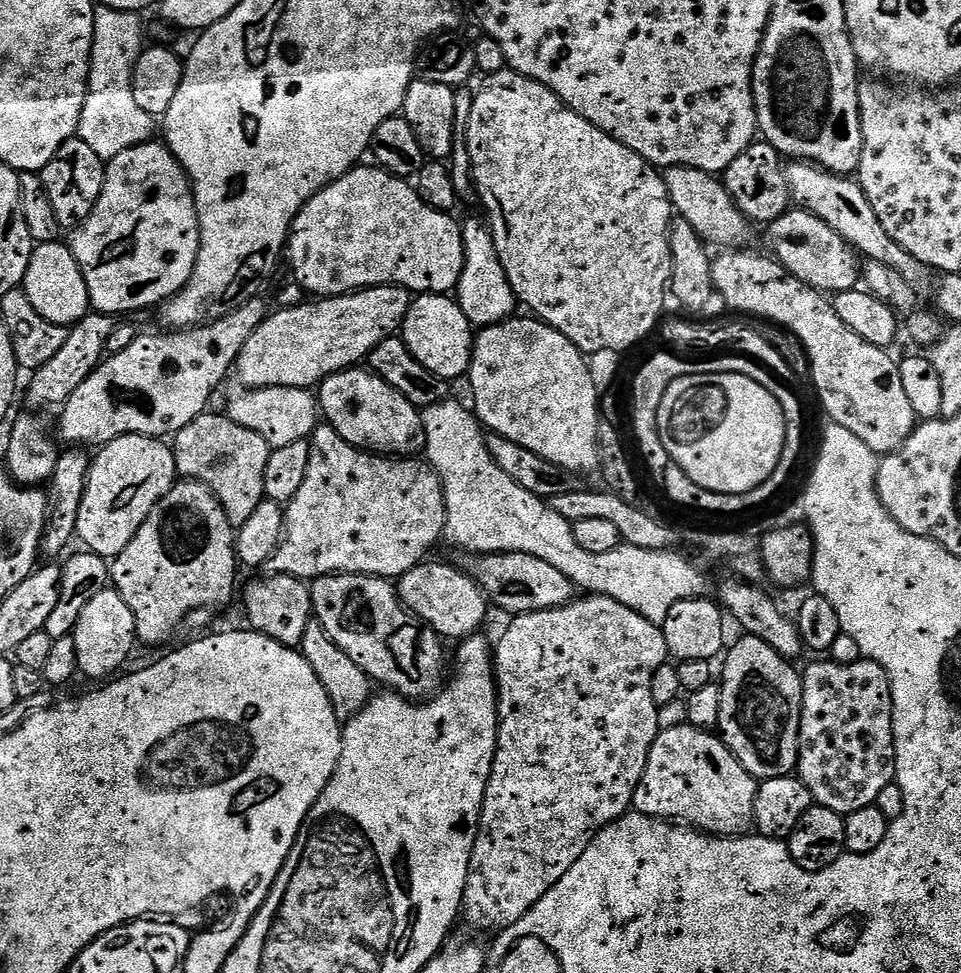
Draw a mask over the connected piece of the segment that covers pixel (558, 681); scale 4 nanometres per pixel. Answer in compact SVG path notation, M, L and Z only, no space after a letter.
M584 594L579 598L573 598L566 606L558 606L554 610L521 612L509 620L512 621L509 622L508 629L501 634L500 641L495 641L494 644L500 733L496 739L496 757L486 786L484 805L480 811L480 829L470 858L462 909L463 923L468 923L476 932L493 931L492 933L496 934L503 928L514 926L518 918L525 916L559 882L562 874L566 874L566 870L570 870L570 866L574 866L574 862L582 858L586 846L590 846L592 839L607 824L614 823L619 816L632 808L632 799L642 782L648 755L656 736L662 731L658 722L660 710L650 694L650 682L654 678L654 670L658 670L658 666L669 663L670 660L663 627L654 622L646 622L642 614L630 610L630 606L622 606L622 602L614 602L614 598Z

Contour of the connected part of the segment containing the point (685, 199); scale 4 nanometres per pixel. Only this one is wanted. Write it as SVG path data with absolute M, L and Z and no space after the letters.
M677 166L663 173L664 185L672 203L675 215L681 220L690 222L694 230L709 246L721 244L724 250L736 250L748 236L750 221L738 210L738 206L724 189L723 183L715 175L703 172L697 168Z

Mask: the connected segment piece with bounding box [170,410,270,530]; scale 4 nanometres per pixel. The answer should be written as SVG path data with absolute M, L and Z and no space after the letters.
M209 410L204 415L194 418L190 426L177 432L170 447L176 459L176 471L184 480L196 480L205 484L216 495L226 518L233 529L238 530L258 510L264 495L266 462L269 446L262 434L254 434L246 426L238 426L226 414L215 416Z

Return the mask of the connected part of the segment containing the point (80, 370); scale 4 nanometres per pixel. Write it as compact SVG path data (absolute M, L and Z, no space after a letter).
M89 314L84 316L78 323L71 325L68 337L62 350L46 362L37 372L31 373L28 384L28 404L32 410L48 410L44 408L59 409L90 378L90 374L105 359L107 339L114 334L118 325L117 317L103 314Z

